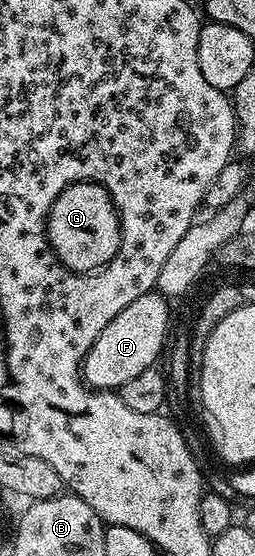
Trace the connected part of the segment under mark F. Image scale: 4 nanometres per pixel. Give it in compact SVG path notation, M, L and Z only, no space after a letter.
M161 293L141 295L104 325L104 333L96 337L82 361L82 378L87 387L95 391L114 391L159 362L158 354L162 346L167 346L166 330L170 327L170 307L166 303L169 303L167 296Z

